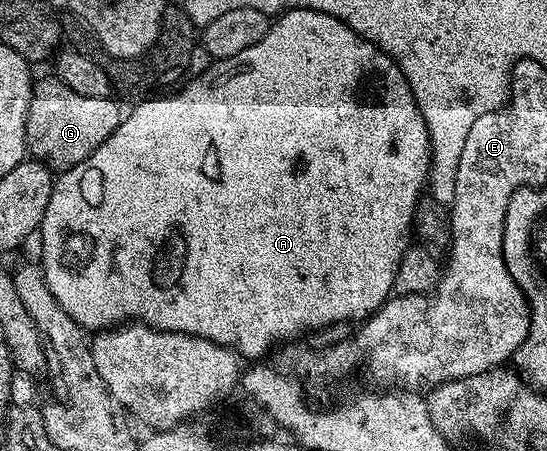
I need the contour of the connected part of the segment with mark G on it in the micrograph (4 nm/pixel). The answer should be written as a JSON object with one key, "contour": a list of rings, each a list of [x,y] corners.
{"contour":[[[55,76],[38,77],[33,83],[33,95],[27,108],[25,121],[25,148],[36,161],[45,163],[50,170],[69,170],[75,164],[87,160],[115,132],[121,122],[123,110],[113,103],[112,97],[96,98],[79,96],[71,92]]]}

